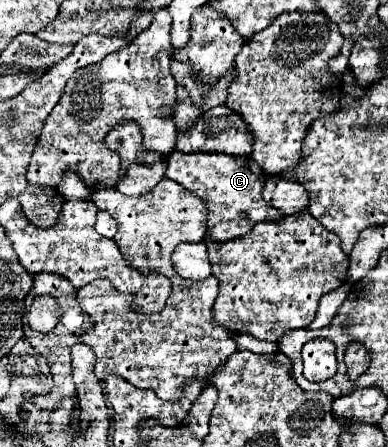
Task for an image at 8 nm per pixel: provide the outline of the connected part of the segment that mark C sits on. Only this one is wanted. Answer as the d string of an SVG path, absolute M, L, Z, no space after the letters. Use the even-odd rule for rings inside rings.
M173 152L169 154L165 178L185 186L189 192L197 194L205 202L209 212L207 228L213 242L227 242L245 236L259 222L277 222L283 218L279 210L263 200L261 190L267 176L251 156Z

